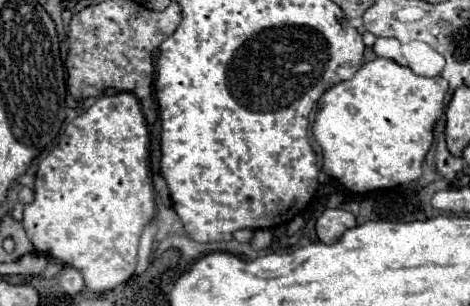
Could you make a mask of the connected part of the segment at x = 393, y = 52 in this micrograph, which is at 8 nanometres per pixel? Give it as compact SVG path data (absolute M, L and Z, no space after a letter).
M377 38L373 52L379 58L393 58L393 62L401 62L401 66L407 66L407 60L401 54L401 42L397 38Z

